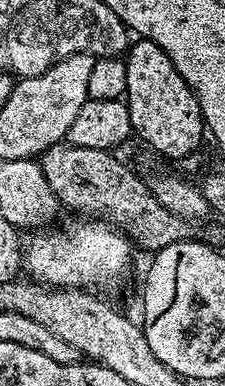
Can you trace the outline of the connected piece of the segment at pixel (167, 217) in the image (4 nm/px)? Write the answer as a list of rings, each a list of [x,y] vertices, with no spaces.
[[[61,142],[38,157],[42,174],[50,182],[50,190],[59,198],[65,209],[73,208],[76,214],[103,220],[124,233],[137,249],[145,248],[148,254],[162,251],[174,242],[193,239],[193,221],[170,214],[158,198],[154,198],[147,179],[143,180],[128,164],[123,164],[112,150],[86,150]]]

